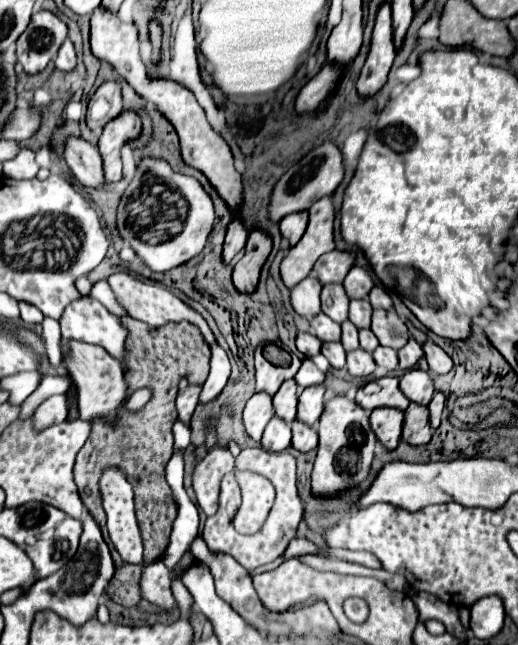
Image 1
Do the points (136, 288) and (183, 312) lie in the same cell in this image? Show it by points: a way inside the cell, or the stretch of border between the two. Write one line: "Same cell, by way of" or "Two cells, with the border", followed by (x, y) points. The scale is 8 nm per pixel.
Same cell, by way of (141, 297)

